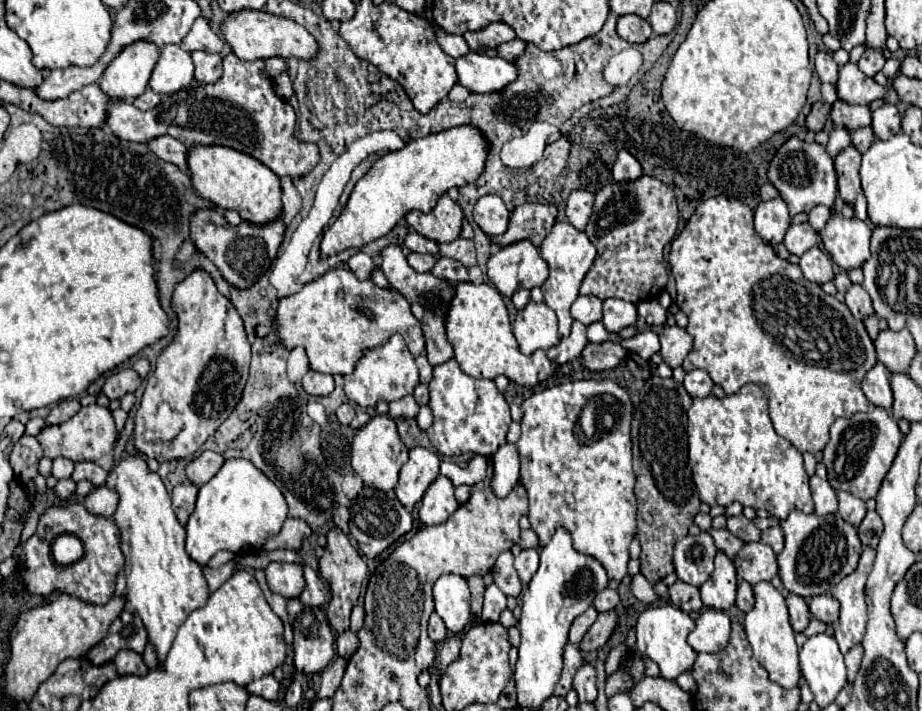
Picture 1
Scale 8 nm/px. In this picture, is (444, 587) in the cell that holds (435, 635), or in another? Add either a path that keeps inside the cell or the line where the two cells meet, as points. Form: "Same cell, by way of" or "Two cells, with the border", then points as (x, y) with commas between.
Two cells, with the border (435, 612), (442, 618), (442, 621), (444, 621), (444, 625), (446, 625), (446, 627), (449, 629), (450, 634)

